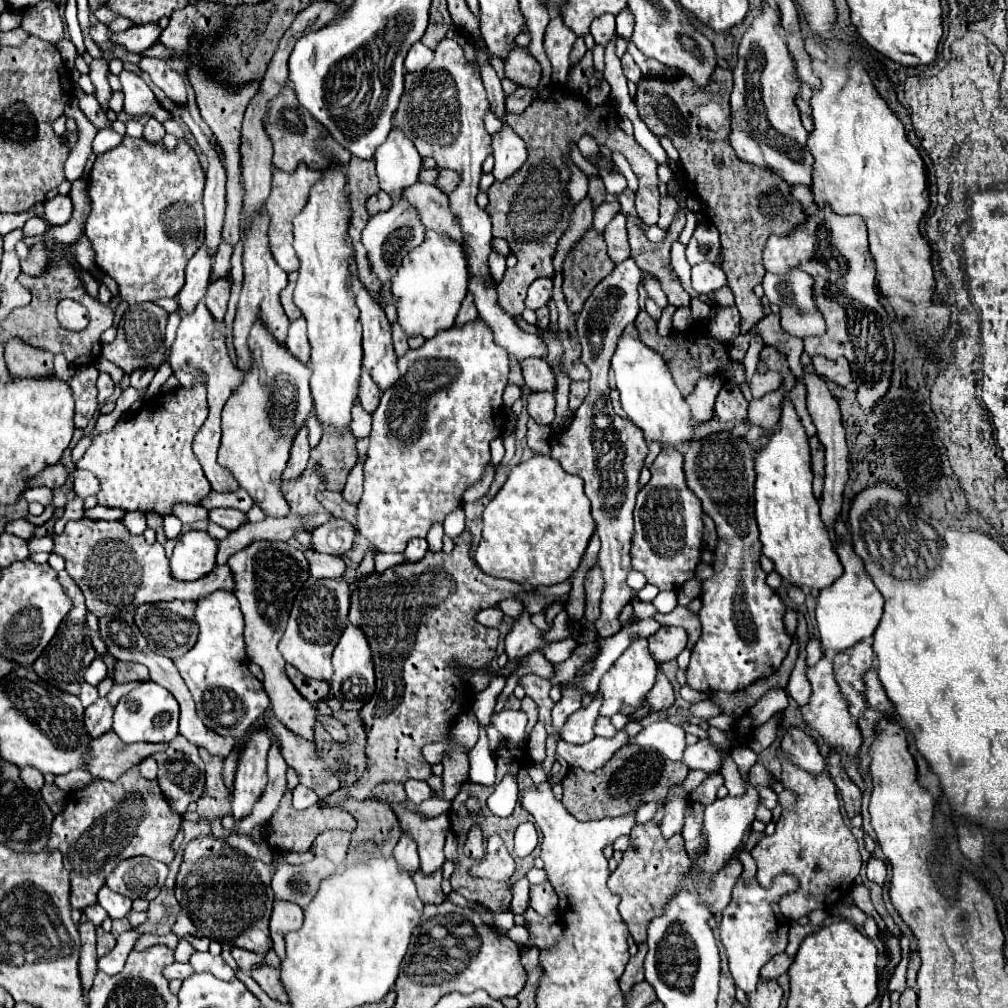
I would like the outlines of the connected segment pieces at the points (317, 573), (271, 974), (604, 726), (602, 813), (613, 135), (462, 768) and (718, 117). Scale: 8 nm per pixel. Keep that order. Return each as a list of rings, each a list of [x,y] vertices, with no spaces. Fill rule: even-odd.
[[[305,552],[309,564],[311,564],[311,576],[315,578],[341,578],[345,572],[345,560],[341,556],[333,554],[311,554]]]
[[[263,962],[251,970],[251,978],[263,988],[263,992],[269,998],[273,998],[281,1004],[287,1004],[287,994],[283,994],[283,986],[279,986],[279,970],[277,968]]]
[[[599,716],[597,722],[595,722],[595,726],[593,726],[593,730],[595,730],[595,736],[605,736],[605,738],[615,736],[615,732],[617,732],[607,716]]]
[[[637,744],[623,746],[615,752],[615,756],[607,762],[607,766],[599,768],[597,772],[583,772],[577,766],[569,768],[565,778],[561,780],[563,786],[563,806],[569,814],[577,820],[599,820],[599,818],[613,818],[629,814],[639,800],[651,802],[657,798],[665,798],[669,790],[681,784],[687,776],[689,768],[681,762],[673,762],[657,750],[643,750]]]
[[[563,88],[551,92],[551,96],[543,102],[539,98],[523,114],[507,114],[507,124],[525,140],[529,158],[525,166],[515,172],[511,178],[499,182],[495,180],[487,190],[489,204],[485,212],[493,222],[493,236],[509,240],[511,252],[517,256],[517,266],[507,268],[503,280],[497,285],[498,303],[511,318],[521,316],[525,310],[525,292],[527,286],[541,276],[553,278],[553,254],[557,246],[557,238],[565,232],[573,204],[565,194],[565,184],[569,180],[569,168],[565,164],[565,154],[569,154],[569,142],[577,142],[583,134],[591,134],[597,144],[609,146],[613,152],[619,150],[627,156],[631,170],[635,172],[639,186],[635,197],[638,215],[651,226],[659,218],[659,190],[657,190],[657,162],[651,158],[647,150],[643,150],[635,138],[623,134],[617,124],[617,114],[611,104],[603,106],[587,106],[581,98],[569,96]]]
[[[453,746],[449,752],[449,760],[443,759],[444,771],[442,774],[443,789],[441,793],[433,791],[433,797],[441,797],[443,800],[453,800],[461,788],[461,784],[467,778],[467,770],[469,770],[469,762],[467,762],[467,750]]]
[[[719,68],[715,82],[707,90],[695,90],[689,78],[679,82],[663,82],[657,78],[641,78],[637,84],[635,104],[655,136],[667,136],[681,156],[683,170],[691,194],[699,198],[701,212],[721,232],[721,268],[727,274],[729,288],[735,296],[735,306],[741,314],[741,334],[747,334],[753,324],[763,320],[763,304],[755,296],[753,286],[763,282],[765,268],[761,252],[771,234],[787,236],[807,220],[801,204],[791,196],[789,184],[771,170],[743,162],[727,142],[731,110],[729,94],[733,90],[733,72]],[[769,200],[769,202],[759,202]]]

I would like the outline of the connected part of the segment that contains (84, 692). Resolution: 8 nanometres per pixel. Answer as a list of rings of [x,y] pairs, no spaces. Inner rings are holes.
[[[85,682],[85,684],[81,686],[81,694],[79,694],[79,698],[81,698],[81,704],[83,704],[83,706],[89,706],[89,704],[93,704],[93,702],[99,698],[99,694],[97,694],[97,688]]]

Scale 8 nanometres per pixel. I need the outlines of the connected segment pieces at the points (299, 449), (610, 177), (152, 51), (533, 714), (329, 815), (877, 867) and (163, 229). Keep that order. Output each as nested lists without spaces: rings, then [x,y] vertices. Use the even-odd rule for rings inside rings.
[[[301,428],[297,434],[295,434],[295,440],[293,440],[293,446],[291,446],[291,452],[289,452],[289,462],[287,462],[287,468],[283,470],[283,480],[291,480],[291,478],[297,478],[305,466],[307,466],[307,460],[309,460],[309,444],[307,444],[307,430]]]
[[[598,168],[599,175],[602,178],[608,193],[620,194],[627,188],[626,178],[620,173],[610,173],[606,170]]]
[[[155,42],[149,50],[145,50],[143,52],[143,56],[149,56],[149,58],[175,58],[175,54],[169,50],[169,48],[165,48],[161,42]]]
[[[525,696],[525,698],[521,700],[521,710],[523,710],[528,717],[526,735],[529,737],[534,725],[538,721],[538,708],[530,697]],[[525,698],[527,698],[527,700],[525,700]]]
[[[285,792],[281,798],[279,808],[275,810],[269,826],[267,826],[267,842],[273,850],[285,850],[285,852],[307,852],[313,844],[313,840],[325,832],[325,830],[345,830],[353,832],[355,830],[355,818],[341,808],[319,808],[311,806],[307,810],[295,810],[291,806],[291,792]]]
[[[871,856],[869,864],[867,864],[867,880],[869,882],[875,882],[875,884],[883,884],[885,882],[885,876],[887,876],[885,862],[881,858]]]
[[[123,136],[119,146],[97,156],[89,176],[91,214],[85,222],[85,234],[93,244],[97,266],[119,284],[119,294],[127,304],[175,298],[183,288],[183,270],[203,244],[205,234],[203,186],[205,172],[187,142],[179,142],[173,152],[167,152],[163,144]]]

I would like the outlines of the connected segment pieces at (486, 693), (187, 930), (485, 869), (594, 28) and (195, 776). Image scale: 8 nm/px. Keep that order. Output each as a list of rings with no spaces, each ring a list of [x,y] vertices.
[[[493,677],[485,690],[475,693],[474,695],[472,710],[477,717],[479,724],[485,728],[490,722],[496,698],[503,690],[506,680],[506,677]]]
[[[179,914],[177,916],[177,922],[173,924],[173,934],[177,934],[179,938],[183,938],[185,934],[193,934],[197,928],[195,928],[195,924],[185,916],[185,914]]]
[[[497,834],[489,836],[485,858],[481,864],[471,866],[469,874],[477,878],[489,878],[489,880],[507,880],[515,872],[515,860],[505,848],[503,840]]]
[[[603,14],[591,22],[591,36],[595,38],[597,44],[607,46],[613,34],[615,34],[615,16]]]
[[[177,734],[169,742],[167,750],[155,754],[155,760],[159,764],[157,782],[159,782],[161,792],[165,794],[165,798],[173,806],[173,810],[177,810],[179,814],[183,814],[191,802],[197,802],[199,796],[203,796],[205,766],[203,766],[203,760],[199,756],[199,748],[197,746],[191,746],[191,742],[187,742],[187,738],[183,738],[181,734]]]

